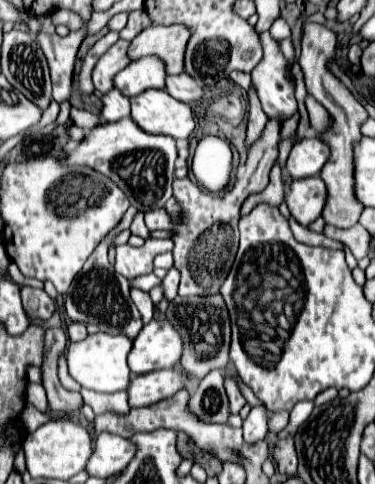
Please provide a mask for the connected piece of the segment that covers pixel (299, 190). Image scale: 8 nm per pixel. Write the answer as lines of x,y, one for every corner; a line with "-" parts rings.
319,176
291,180
289,192
285,194
285,202
291,216
303,226
321,216
325,198
327,198
325,184

